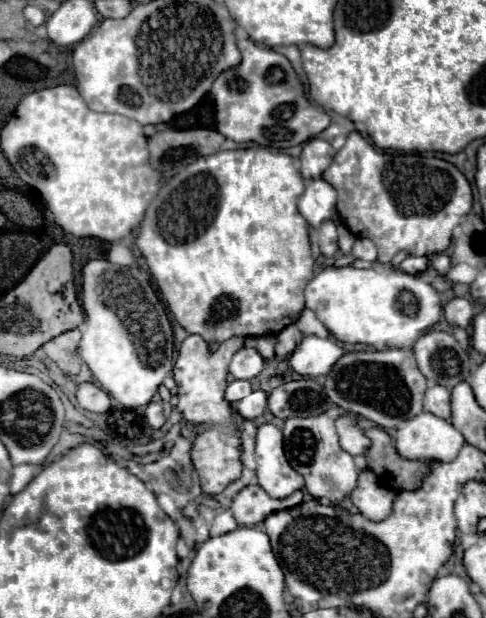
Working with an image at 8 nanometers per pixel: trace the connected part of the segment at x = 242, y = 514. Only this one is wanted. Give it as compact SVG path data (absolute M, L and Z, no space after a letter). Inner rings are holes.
M254 484L254 486L246 486L236 494L230 510L240 526L254 526L262 522L266 516L270 516L272 512L294 508L300 502L302 502L302 492L294 492L288 498L274 500L258 484Z

